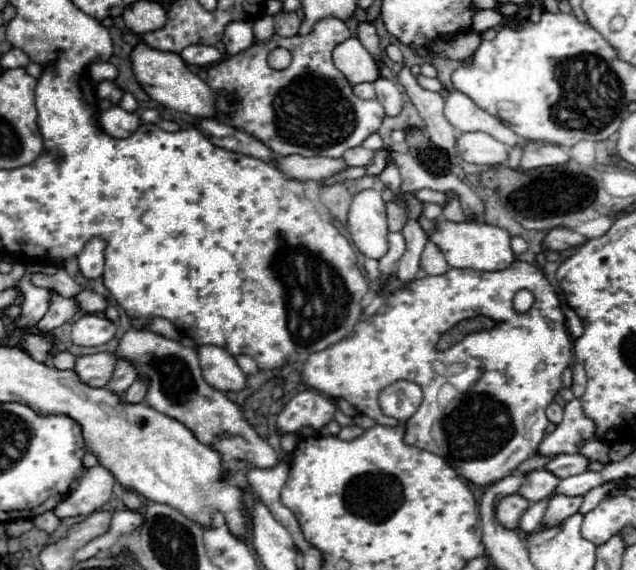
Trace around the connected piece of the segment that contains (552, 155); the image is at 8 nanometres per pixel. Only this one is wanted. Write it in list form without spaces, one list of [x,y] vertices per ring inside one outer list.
[[[528,141],[524,145],[524,157],[520,161],[520,169],[536,169],[544,165],[562,165],[568,163],[568,149],[550,143],[534,143]]]

